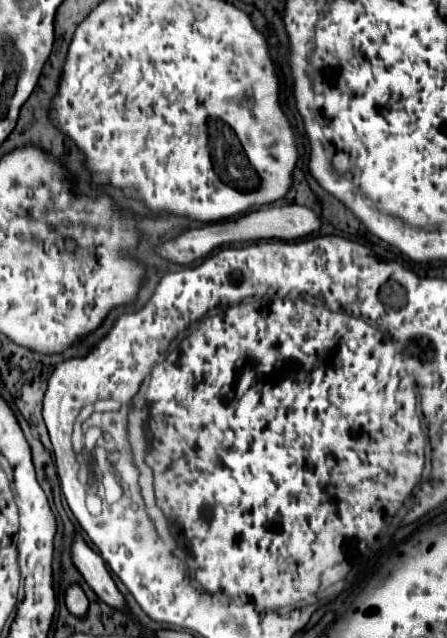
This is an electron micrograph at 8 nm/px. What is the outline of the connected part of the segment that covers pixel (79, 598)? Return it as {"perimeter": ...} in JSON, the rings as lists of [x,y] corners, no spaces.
{"perimeter":[[[73,585],[69,591],[67,591],[67,597],[65,597],[65,603],[67,603],[67,609],[71,611],[71,615],[79,617],[79,619],[85,619],[87,617],[87,611],[89,611],[89,601],[83,593],[83,589],[79,585]]]}

